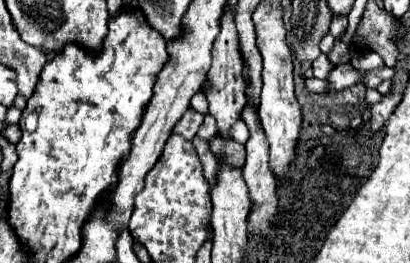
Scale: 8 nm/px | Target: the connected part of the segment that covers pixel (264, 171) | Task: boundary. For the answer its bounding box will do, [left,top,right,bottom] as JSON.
[241,101,277,239]

